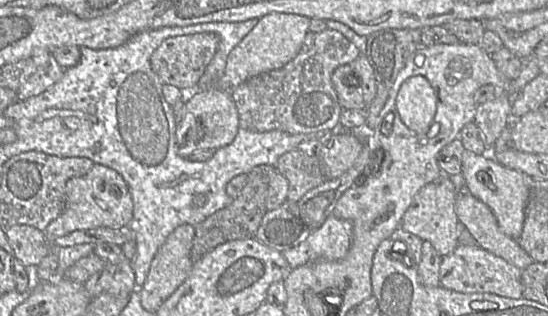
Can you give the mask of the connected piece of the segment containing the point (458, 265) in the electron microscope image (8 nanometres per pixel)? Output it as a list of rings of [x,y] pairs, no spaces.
[[[459,244],[452,253],[442,257],[440,265],[440,285],[444,288],[461,293],[493,293],[512,299],[523,298],[521,271],[477,245]]]

